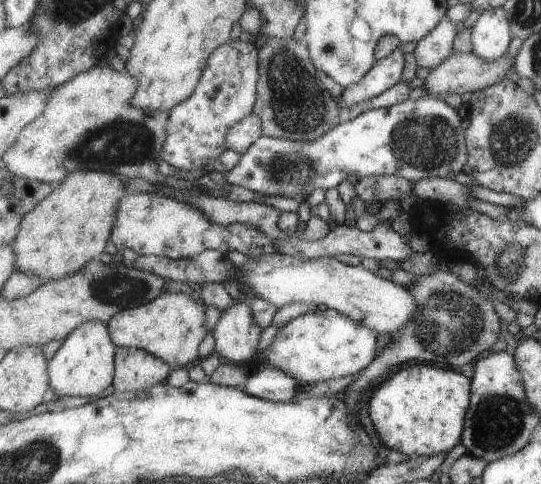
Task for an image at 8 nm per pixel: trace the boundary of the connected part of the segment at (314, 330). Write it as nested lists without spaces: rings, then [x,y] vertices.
[[[310,309],[278,328],[273,341],[261,353],[264,360],[273,368],[292,376],[302,386],[331,380],[331,378],[343,378],[343,376],[359,372],[374,360],[375,346],[377,346],[377,332],[363,326],[361,322],[355,322],[355,320],[351,320],[351,318],[347,318],[346,315],[339,314],[339,311],[333,309]]]

